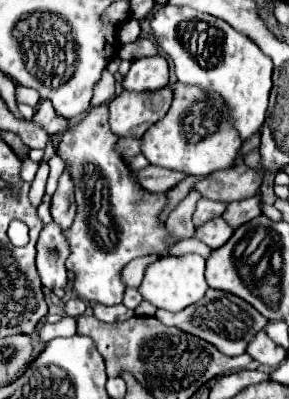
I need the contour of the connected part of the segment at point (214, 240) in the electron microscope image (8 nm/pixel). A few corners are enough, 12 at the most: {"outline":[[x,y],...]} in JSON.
{"outline":[[223,218],[197,228],[195,238],[215,250],[231,238],[233,228]]}

